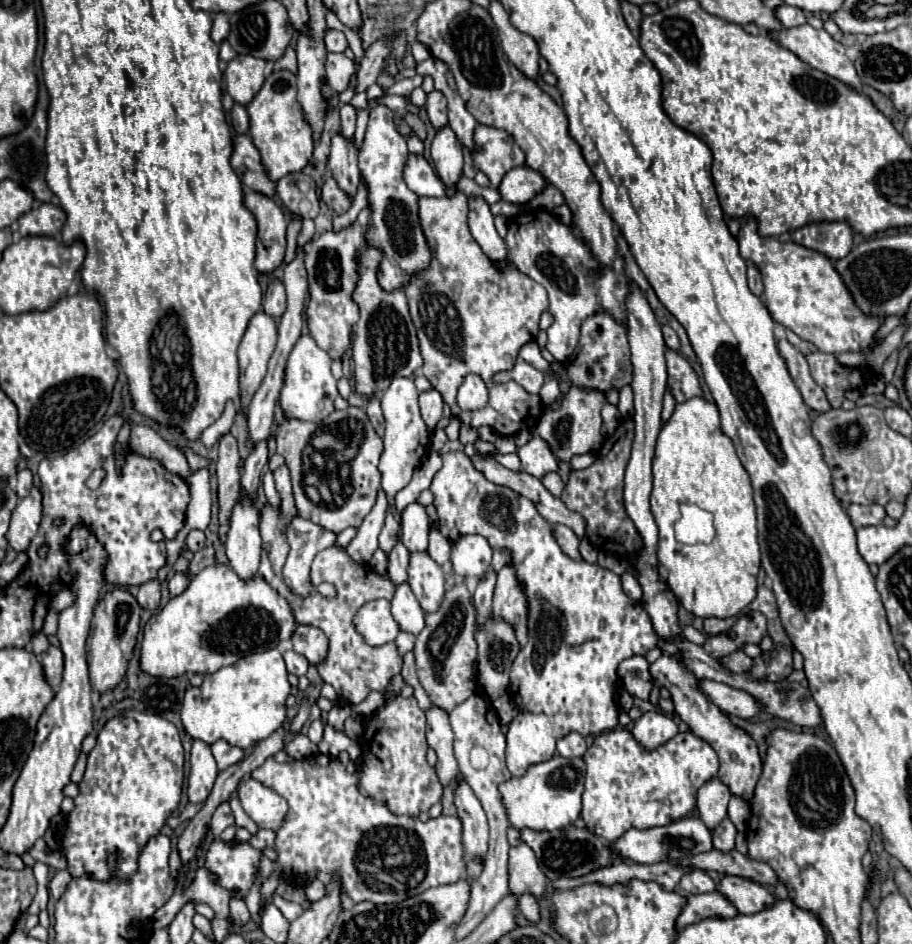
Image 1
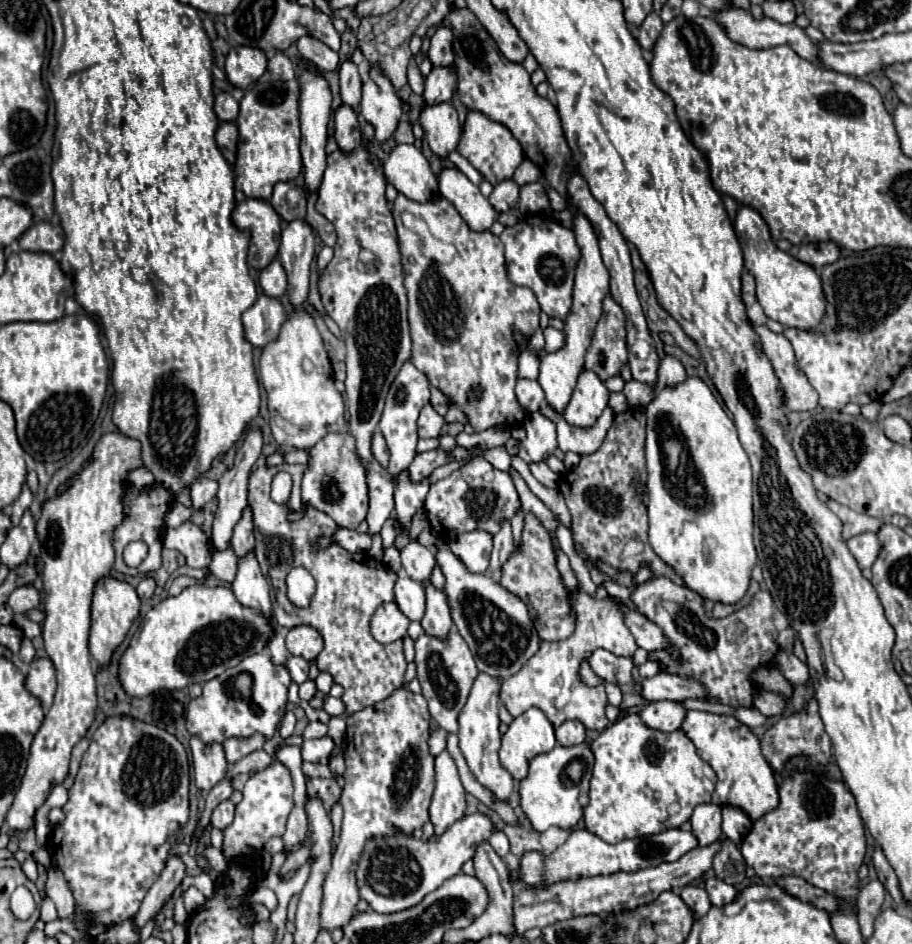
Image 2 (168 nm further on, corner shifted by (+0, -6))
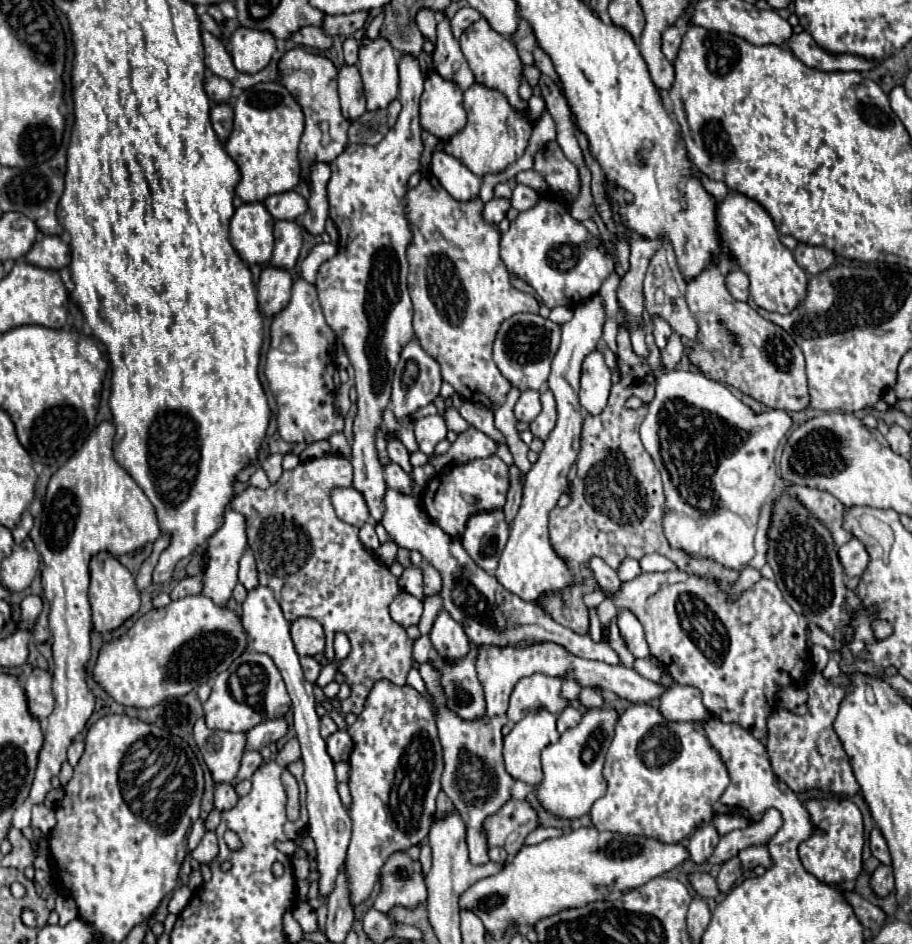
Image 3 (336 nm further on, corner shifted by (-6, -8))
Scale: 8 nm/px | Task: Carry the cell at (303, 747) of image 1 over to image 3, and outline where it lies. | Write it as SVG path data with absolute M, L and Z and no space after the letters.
M336 731L326 739L326 747L328 747L328 755L332 757L332 761L348 761L350 753L352 753L352 739L346 731Z

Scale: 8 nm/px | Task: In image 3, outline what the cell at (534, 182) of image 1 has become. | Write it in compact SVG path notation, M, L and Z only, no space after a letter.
M494 197L486 203L484 207L484 221L486 223L500 223L506 217L506 211L510 209L510 199L502 199L502 197Z

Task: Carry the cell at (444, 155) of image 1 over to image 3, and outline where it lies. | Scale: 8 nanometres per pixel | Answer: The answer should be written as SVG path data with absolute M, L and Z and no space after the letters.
M436 71L426 77L420 99L420 125L438 139L452 139L466 125L466 111L462 107L462 91L444 81Z

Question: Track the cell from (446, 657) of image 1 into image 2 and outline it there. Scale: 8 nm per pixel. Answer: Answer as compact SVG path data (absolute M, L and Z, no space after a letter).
M450 631L446 639L420 635L416 639L416 667L418 667L418 681L422 685L422 695L428 701L430 717L446 731L458 731L458 715L466 705L470 687L478 675L474 657L466 647L466 641L458 635L458 631Z

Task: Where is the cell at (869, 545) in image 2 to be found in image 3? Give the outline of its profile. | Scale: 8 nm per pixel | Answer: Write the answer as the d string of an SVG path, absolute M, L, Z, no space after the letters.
M850 539L846 545L838 549L838 555L840 555L840 561L848 577L856 577L864 573L864 569L868 567L868 551L864 549L862 541Z

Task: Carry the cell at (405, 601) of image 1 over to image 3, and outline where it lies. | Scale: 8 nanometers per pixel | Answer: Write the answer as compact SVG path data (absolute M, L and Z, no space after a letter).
M408 567L404 569L402 577L398 579L398 585L402 591L414 595L416 599L424 601L424 591L422 591L422 573L418 567Z

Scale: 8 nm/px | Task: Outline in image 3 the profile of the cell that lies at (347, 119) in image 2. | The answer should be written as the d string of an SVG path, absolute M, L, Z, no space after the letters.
M344 65L338 73L338 93L340 93L340 105L342 113L348 121L356 121L366 111L366 99L362 91L362 79L356 67Z

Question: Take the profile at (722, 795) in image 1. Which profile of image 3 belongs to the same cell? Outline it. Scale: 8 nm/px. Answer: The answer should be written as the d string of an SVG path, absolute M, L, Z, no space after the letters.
M708 821L702 827L698 827L692 833L690 845L688 845L692 861L694 863L704 863L710 857L710 853L714 851L714 847L718 845L718 841L720 841L720 835L718 835L718 831L716 831L716 827L714 827L712 821Z

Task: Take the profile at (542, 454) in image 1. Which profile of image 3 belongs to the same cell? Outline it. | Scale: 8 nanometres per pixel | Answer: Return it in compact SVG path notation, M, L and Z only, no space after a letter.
M548 389L542 391L542 413L530 423L530 431L536 439L540 441L546 441L548 439L548 433L552 433L556 425L556 403L554 403L554 397Z

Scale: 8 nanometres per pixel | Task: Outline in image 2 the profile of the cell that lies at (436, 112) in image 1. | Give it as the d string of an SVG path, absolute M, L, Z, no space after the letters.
M456 65L450 67L432 67L424 83L426 103L450 101L456 91Z

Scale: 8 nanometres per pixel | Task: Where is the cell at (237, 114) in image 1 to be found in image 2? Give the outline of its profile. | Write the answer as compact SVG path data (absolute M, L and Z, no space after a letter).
M218 93L214 99L214 113L220 121L234 121L238 117L238 101L230 93Z

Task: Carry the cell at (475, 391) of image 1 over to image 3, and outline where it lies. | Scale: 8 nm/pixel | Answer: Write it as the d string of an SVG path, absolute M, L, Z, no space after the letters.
M528 389L520 395L516 407L514 407L514 415L518 421L526 421L526 423L532 423L534 417L540 413L542 405L540 405L540 391L534 391L534 389Z

